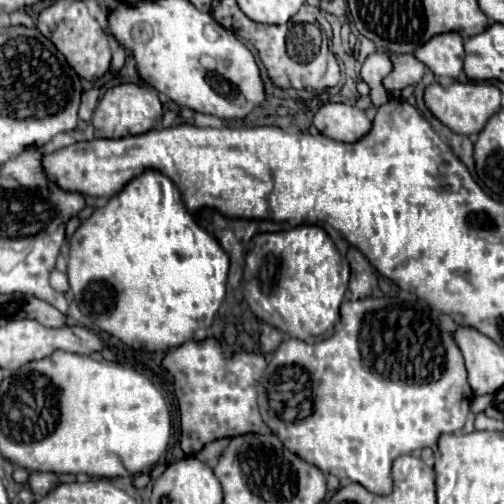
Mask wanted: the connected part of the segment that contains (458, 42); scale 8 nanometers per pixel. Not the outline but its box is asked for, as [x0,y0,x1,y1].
[414,32,464,80]

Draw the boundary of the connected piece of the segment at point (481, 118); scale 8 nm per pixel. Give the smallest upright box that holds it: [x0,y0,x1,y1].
[424,82,500,134]

